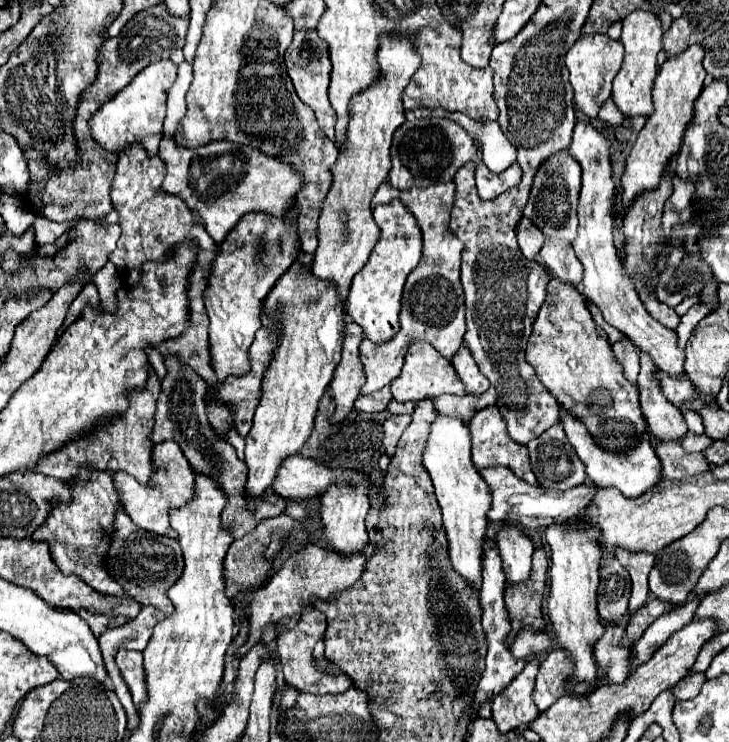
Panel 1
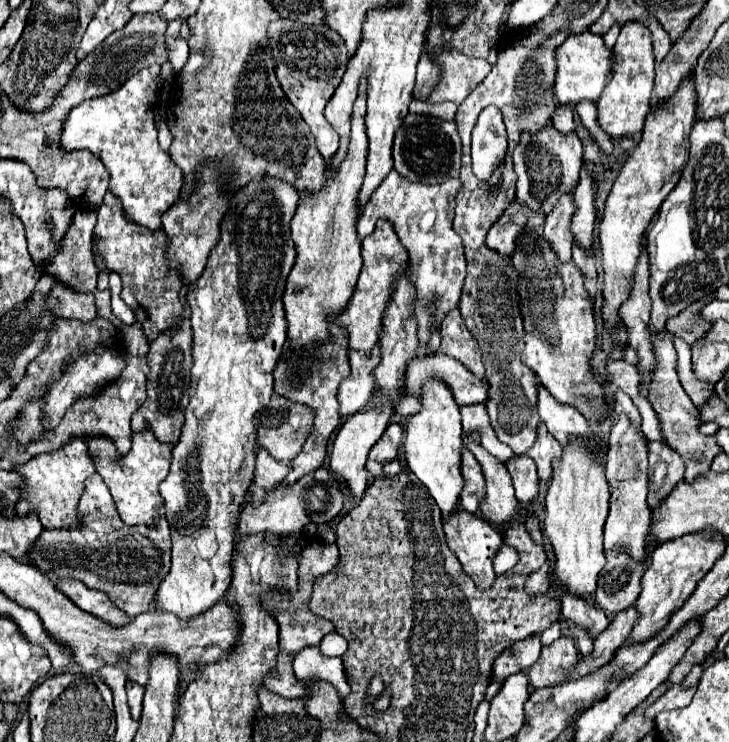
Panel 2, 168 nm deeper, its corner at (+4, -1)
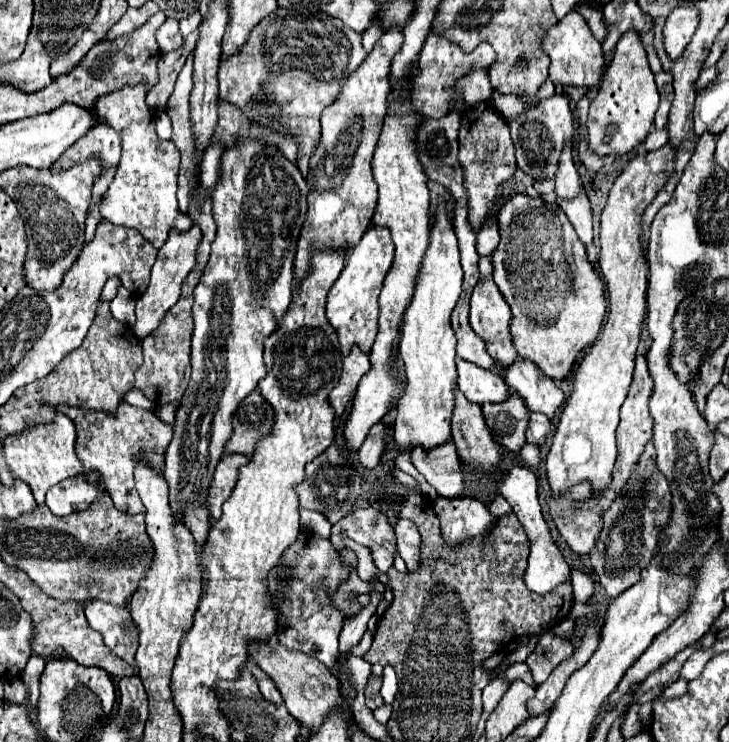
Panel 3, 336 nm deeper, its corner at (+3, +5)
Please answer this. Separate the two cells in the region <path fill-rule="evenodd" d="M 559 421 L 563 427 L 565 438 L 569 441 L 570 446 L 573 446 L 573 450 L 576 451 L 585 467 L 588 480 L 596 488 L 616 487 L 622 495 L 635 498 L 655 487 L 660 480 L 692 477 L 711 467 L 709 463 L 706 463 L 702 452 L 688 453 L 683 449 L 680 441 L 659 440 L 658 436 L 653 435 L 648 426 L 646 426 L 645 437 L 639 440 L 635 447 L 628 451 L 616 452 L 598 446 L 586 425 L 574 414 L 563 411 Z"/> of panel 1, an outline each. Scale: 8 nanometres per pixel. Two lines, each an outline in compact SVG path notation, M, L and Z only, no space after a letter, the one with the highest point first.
M563 411L559 421L563 427L565 438L569 441L570 446L573 446L573 450L576 451L585 467L588 480L596 488L616 487L622 495L635 498L655 487L657 482L661 480L661 461L657 458L647 437L639 440L637 445L628 451L609 451L598 446L579 417Z
M646 426L645 437L650 441L657 458L661 461L661 480L677 480L692 477L708 470L711 466L706 463L702 452L688 453L680 441L659 440Z

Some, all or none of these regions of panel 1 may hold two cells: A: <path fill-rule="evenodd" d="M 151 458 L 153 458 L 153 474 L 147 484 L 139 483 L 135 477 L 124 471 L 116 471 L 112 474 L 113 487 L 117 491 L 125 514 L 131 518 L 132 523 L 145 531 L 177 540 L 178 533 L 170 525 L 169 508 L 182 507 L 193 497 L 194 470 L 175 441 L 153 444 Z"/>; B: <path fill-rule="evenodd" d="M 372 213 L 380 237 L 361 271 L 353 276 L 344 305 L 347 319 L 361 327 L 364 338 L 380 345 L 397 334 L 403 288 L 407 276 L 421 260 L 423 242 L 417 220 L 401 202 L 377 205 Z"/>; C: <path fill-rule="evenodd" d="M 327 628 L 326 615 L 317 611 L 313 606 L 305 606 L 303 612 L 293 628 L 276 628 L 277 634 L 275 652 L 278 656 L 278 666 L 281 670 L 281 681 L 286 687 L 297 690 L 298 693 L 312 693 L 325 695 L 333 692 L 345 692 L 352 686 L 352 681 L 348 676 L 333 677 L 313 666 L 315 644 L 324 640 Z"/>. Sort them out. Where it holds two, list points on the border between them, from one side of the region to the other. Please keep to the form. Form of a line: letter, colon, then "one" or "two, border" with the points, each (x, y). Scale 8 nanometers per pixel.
A: one
B: one
C: one

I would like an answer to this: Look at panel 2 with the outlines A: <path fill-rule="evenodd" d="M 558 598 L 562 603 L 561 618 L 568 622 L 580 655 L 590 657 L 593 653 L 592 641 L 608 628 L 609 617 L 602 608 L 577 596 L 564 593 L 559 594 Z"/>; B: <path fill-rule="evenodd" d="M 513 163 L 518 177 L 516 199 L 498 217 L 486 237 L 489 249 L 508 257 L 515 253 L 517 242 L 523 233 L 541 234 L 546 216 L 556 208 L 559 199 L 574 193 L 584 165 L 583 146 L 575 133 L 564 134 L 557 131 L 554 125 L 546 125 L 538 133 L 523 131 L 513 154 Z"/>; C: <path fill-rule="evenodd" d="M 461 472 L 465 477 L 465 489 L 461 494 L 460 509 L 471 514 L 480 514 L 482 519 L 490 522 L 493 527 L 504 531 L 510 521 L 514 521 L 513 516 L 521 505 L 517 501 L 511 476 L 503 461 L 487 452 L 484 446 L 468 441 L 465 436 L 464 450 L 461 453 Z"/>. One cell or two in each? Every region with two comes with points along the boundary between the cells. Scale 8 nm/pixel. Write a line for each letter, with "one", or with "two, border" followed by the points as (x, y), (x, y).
A: two, border (568, 623), (570, 622), (574, 626), (581, 628), (592, 640)
B: two, border (515, 199), (530, 208), (540, 211), (545, 216)
C: two, border (464, 447), (473, 454), (484, 476), (485, 495), (480, 503), (479, 513)

